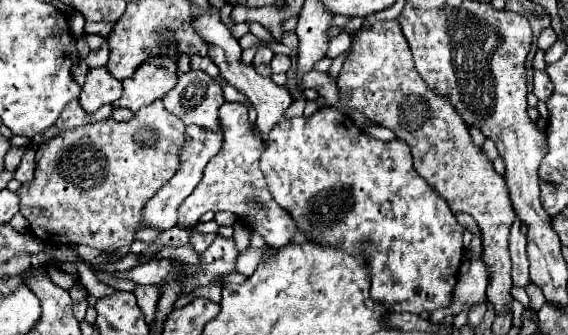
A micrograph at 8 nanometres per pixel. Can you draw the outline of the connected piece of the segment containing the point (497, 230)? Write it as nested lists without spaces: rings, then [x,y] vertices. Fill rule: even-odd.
[[[396,20],[380,22],[354,34],[352,52],[338,76],[338,88],[340,110],[344,114],[360,110],[368,120],[396,132],[396,136],[410,146],[416,172],[448,202],[452,212],[468,212],[474,216],[482,234],[480,258],[486,264],[490,280],[486,298],[494,304],[496,316],[510,314],[512,278],[508,240],[516,212],[512,208],[508,188],[504,178],[494,172],[486,154],[472,144],[468,126],[462,124],[460,116],[456,116],[452,104],[442,96],[436,96],[424,80],[420,80],[408,42],[404,40]]]

